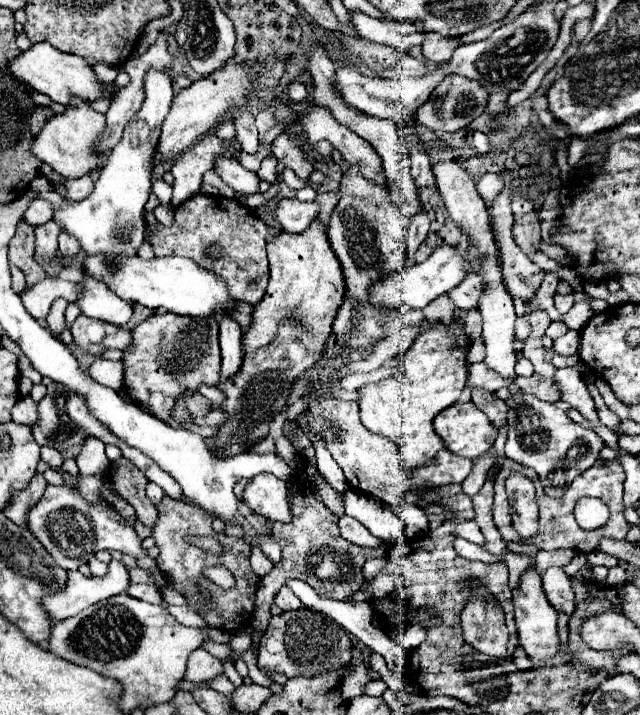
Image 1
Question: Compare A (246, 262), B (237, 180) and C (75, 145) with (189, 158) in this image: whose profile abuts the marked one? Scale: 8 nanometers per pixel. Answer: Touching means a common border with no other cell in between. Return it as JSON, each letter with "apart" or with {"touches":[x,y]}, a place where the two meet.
{"A":{"touches":[185,200]},"B":{"touches":[223,155]},"C":"apart"}

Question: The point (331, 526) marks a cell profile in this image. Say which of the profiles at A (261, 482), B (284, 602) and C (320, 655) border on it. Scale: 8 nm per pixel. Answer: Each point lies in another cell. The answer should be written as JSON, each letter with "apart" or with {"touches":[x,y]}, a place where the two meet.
{"A":{"touches":[290,514]},"B":{"touches":[276,593]},"C":{"touches":[268,622]}}

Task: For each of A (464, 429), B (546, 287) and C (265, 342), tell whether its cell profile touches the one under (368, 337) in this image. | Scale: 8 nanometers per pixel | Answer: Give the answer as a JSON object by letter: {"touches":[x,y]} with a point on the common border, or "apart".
{"A":"apart","B":"apart","C":{"touches":[343,275]}}

